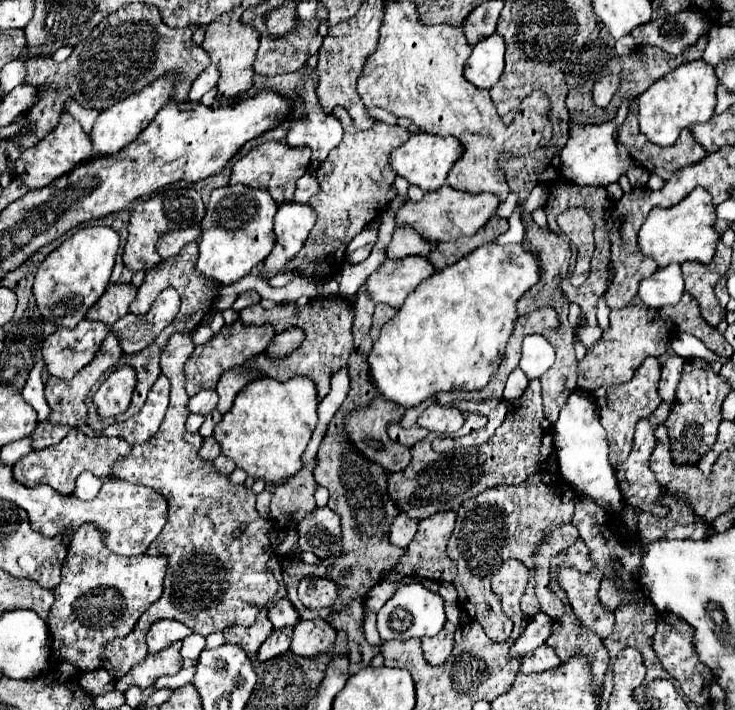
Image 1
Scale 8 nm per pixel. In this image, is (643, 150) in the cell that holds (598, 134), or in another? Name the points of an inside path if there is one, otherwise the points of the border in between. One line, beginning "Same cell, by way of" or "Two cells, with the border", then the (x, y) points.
Two cells, with the border (631, 100), (628, 114), (624, 122), (617, 128), (617, 138), (628, 149), (634, 161)

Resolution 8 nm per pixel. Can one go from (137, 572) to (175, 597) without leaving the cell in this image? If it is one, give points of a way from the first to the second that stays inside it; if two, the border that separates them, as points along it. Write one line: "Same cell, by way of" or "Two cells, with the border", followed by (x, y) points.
Two cells, with the border (105, 646), (105, 644), (113, 640), (127, 637), (134, 630), (142, 613), (162, 596), (167, 559), (164, 556), (145, 554)

